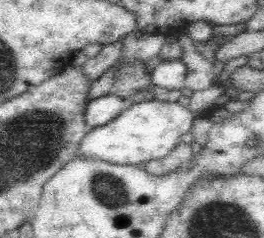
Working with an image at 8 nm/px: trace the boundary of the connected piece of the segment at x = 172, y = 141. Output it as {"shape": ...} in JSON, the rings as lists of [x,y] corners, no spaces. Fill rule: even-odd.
{"shape":[[[152,99],[131,103],[114,120],[91,129],[80,141],[77,155],[116,165],[136,166],[162,159],[172,152],[176,144],[181,143],[180,137],[189,132],[195,117],[190,109],[178,101]]]}

